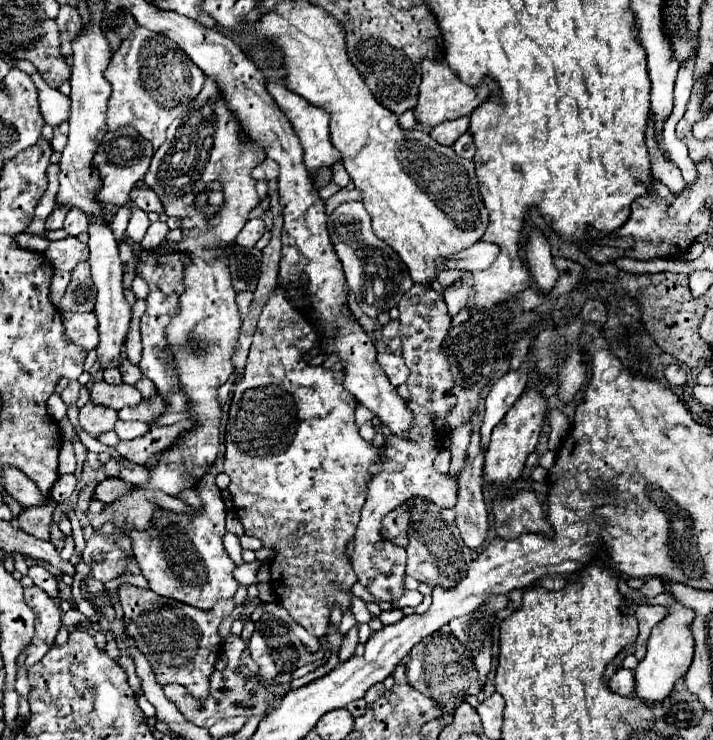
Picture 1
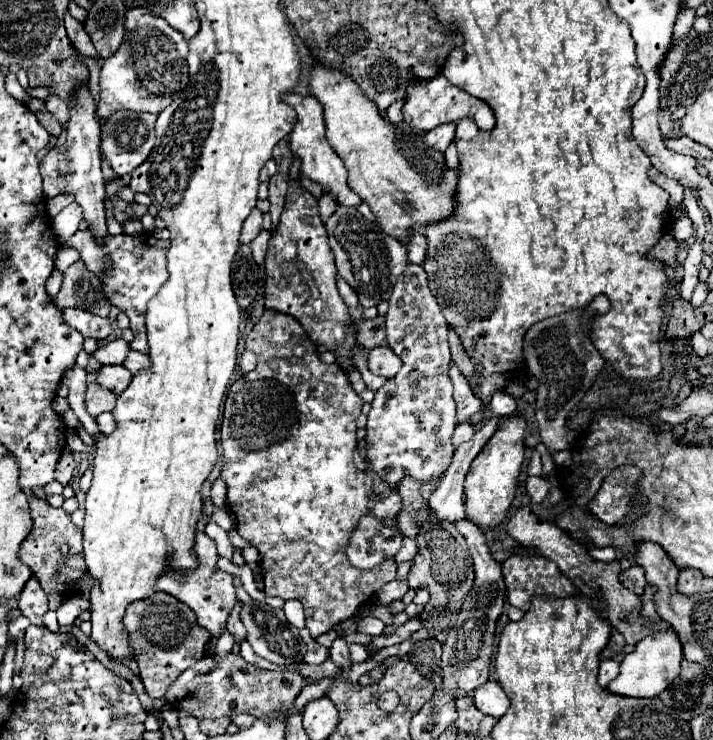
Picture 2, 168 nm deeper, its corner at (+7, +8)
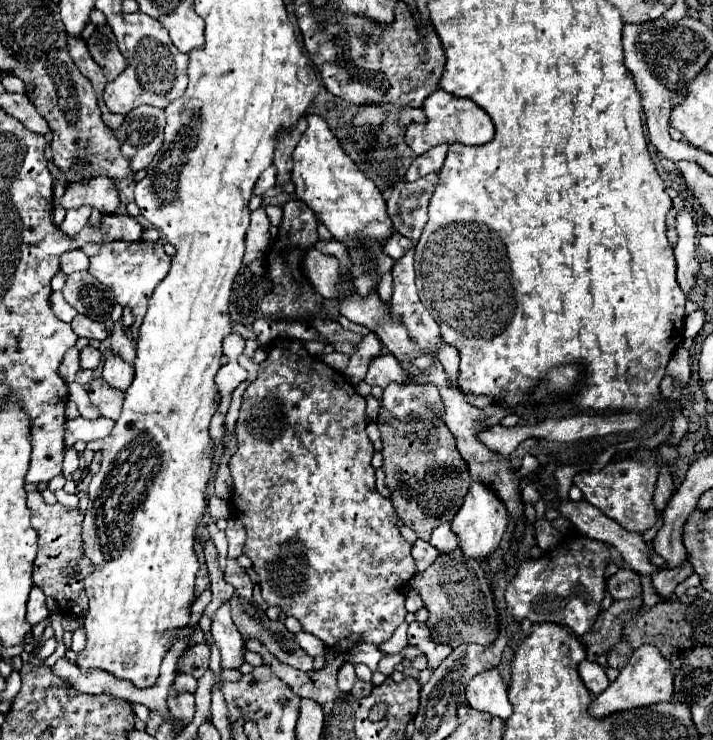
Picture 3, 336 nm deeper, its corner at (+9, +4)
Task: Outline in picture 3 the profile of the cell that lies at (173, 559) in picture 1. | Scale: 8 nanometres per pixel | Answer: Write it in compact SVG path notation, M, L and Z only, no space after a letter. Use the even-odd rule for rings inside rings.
M228 603L220 605L216 619L212 621L212 637L214 637L214 643L218 643L218 647L220 647L222 667L224 669L238 669L244 663L246 643L230 619L230 605Z

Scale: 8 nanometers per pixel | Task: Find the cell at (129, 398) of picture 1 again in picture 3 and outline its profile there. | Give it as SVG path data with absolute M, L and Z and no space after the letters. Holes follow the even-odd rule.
M108 353L104 357L104 367L102 367L102 377L106 379L106 383L110 383L112 387L126 391L134 379L134 367L130 363L126 363L118 353Z

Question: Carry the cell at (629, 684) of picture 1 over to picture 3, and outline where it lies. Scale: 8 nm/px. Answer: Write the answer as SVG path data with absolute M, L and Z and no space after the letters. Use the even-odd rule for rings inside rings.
M584 659L582 663L578 663L578 673L580 673L580 679L584 681L586 689L592 695L600 695L610 685L604 669L598 663L594 663L594 661Z

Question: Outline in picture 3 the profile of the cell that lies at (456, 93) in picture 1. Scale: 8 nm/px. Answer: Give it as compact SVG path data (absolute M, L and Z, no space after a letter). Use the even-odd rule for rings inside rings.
M438 89L424 101L424 113L428 115L426 125L408 125L406 143L416 155L424 155L440 143L462 143L462 145L484 145L494 139L494 123L476 103L468 99L454 99L454 95Z

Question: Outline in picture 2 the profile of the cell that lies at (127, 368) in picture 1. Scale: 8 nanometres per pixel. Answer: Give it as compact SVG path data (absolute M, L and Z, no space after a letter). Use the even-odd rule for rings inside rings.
M114 339L114 341L108 341L108 343L100 345L94 351L94 357L102 365L122 365L128 351L130 351L130 345L124 339Z

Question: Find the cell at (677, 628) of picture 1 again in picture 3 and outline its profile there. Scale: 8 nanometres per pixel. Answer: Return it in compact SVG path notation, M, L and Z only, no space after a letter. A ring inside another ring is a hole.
M650 645L640 647L640 651L634 651L634 655L630 657L630 663L620 671L620 677L614 683L610 683L610 687L604 693L592 699L588 713L596 719L604 719L616 711L646 707L658 701L672 701L672 681L674 675L670 675L670 665L666 663L666 659L658 655L658 649Z

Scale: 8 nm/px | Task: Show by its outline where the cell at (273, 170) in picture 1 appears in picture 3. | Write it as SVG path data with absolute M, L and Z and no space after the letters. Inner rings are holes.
M272 165L266 171L262 171L260 179L254 185L254 195L264 195L270 187L274 187L274 183L276 183L276 167Z

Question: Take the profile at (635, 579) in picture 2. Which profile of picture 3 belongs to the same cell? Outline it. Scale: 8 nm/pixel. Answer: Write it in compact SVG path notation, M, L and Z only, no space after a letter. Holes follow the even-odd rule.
M618 569L610 579L608 579L608 593L612 595L614 601L620 599L632 599L642 593L640 585L640 575L632 569Z

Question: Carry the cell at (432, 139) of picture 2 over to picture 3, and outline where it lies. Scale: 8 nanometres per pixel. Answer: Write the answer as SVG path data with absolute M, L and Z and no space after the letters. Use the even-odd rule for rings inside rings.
M442 143L434 149L428 151L428 155L420 155L414 159L414 163L410 165L408 173L406 173L406 181L416 181L428 173L438 173L444 165L444 159L446 159L446 153L448 153L448 145Z

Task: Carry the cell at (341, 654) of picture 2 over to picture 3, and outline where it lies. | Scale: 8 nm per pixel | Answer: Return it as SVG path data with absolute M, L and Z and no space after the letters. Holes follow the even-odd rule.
M344 663L344 665L340 667L340 671L338 671L338 689L340 689L342 693L348 693L348 691L352 689L354 681L356 681L354 665L352 665L352 663Z

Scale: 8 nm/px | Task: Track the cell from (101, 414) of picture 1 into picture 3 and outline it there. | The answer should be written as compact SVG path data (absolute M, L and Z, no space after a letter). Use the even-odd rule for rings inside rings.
M102 377L92 379L90 385L88 385L88 391L90 391L92 403L100 409L102 417L108 417L108 419L114 419L114 421L120 419L124 391L110 387Z

